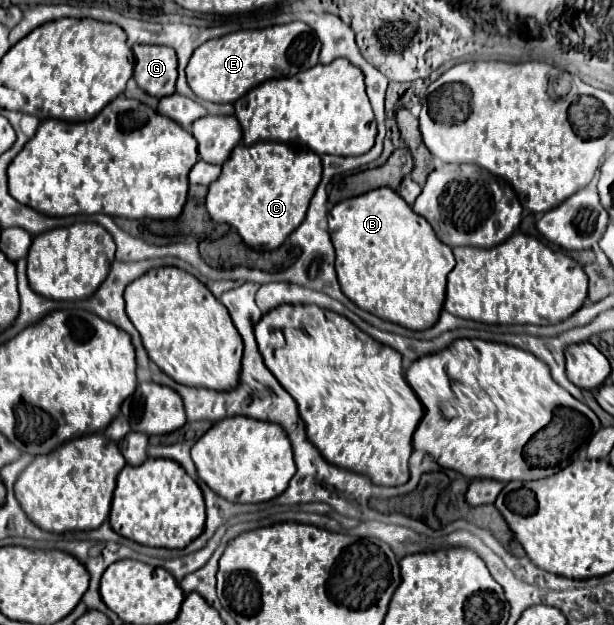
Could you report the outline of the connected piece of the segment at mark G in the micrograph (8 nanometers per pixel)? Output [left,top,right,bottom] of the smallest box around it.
[133,44,177,98]

